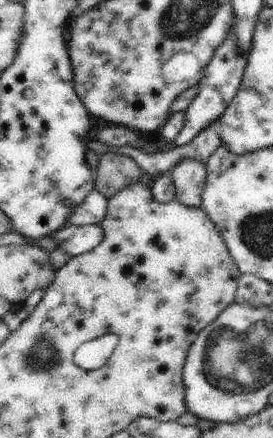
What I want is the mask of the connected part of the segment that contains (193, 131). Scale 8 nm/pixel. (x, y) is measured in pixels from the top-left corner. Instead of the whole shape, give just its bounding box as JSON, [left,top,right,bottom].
[174,25,248,145]

